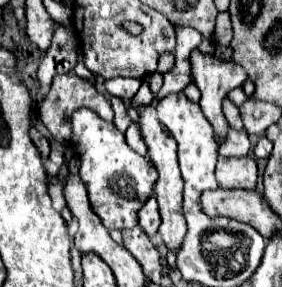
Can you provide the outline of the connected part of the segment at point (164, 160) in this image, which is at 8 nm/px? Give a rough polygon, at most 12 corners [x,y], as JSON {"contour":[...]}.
{"contour":[[154,106],[138,108],[148,156],[158,170],[158,228],[168,248],[184,240],[176,140]]}

